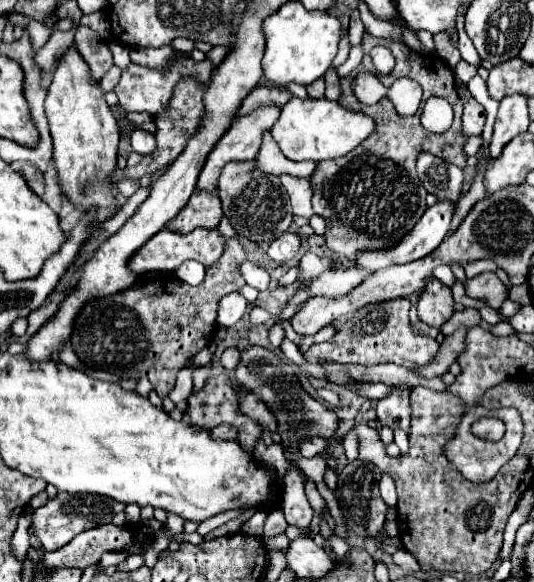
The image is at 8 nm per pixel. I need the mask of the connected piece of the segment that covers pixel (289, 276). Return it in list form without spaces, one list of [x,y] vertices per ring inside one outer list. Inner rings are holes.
[[[298,266],[291,267],[287,271],[281,272],[281,267],[265,267],[273,280],[277,282],[278,287],[286,287],[294,284],[299,277],[300,271]]]

